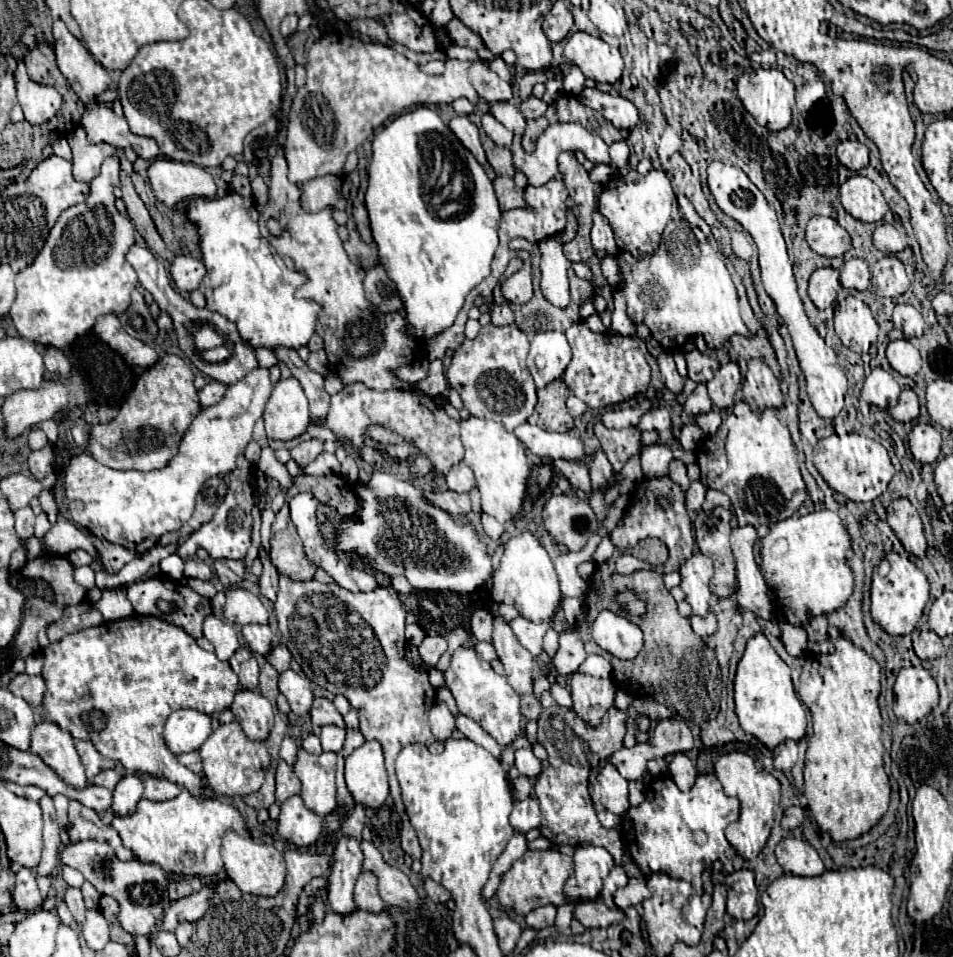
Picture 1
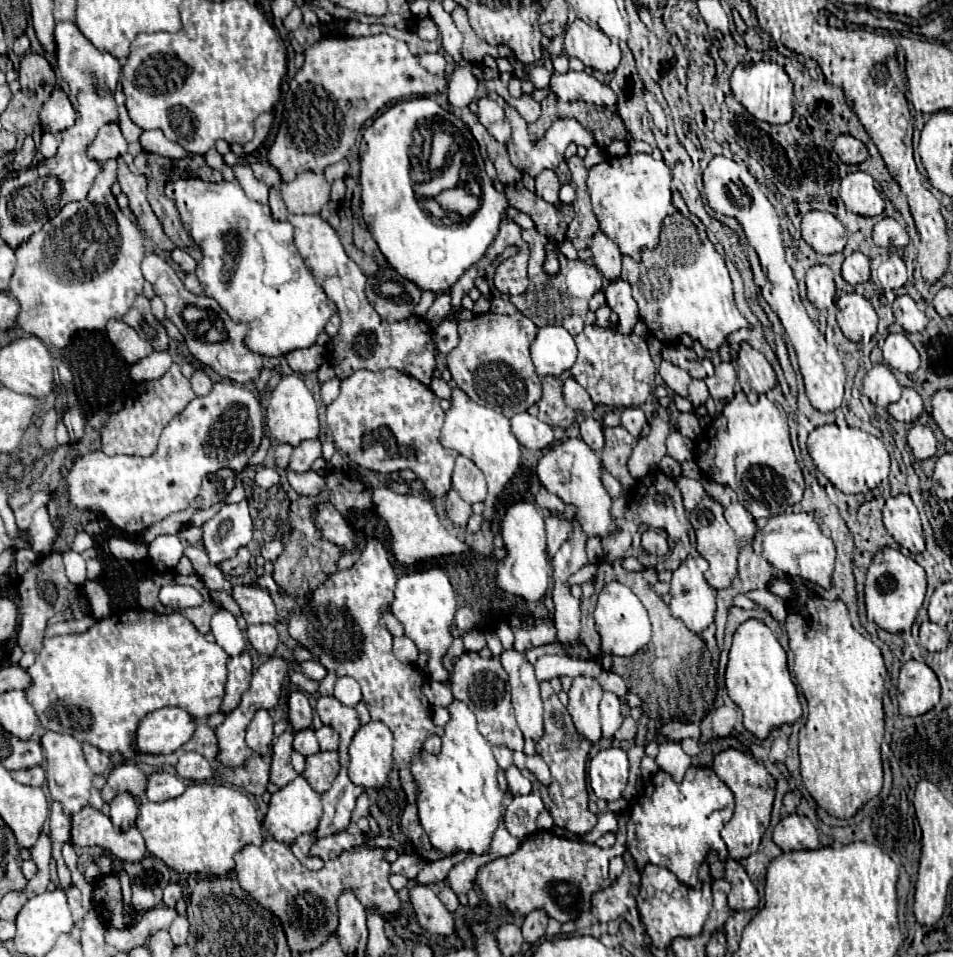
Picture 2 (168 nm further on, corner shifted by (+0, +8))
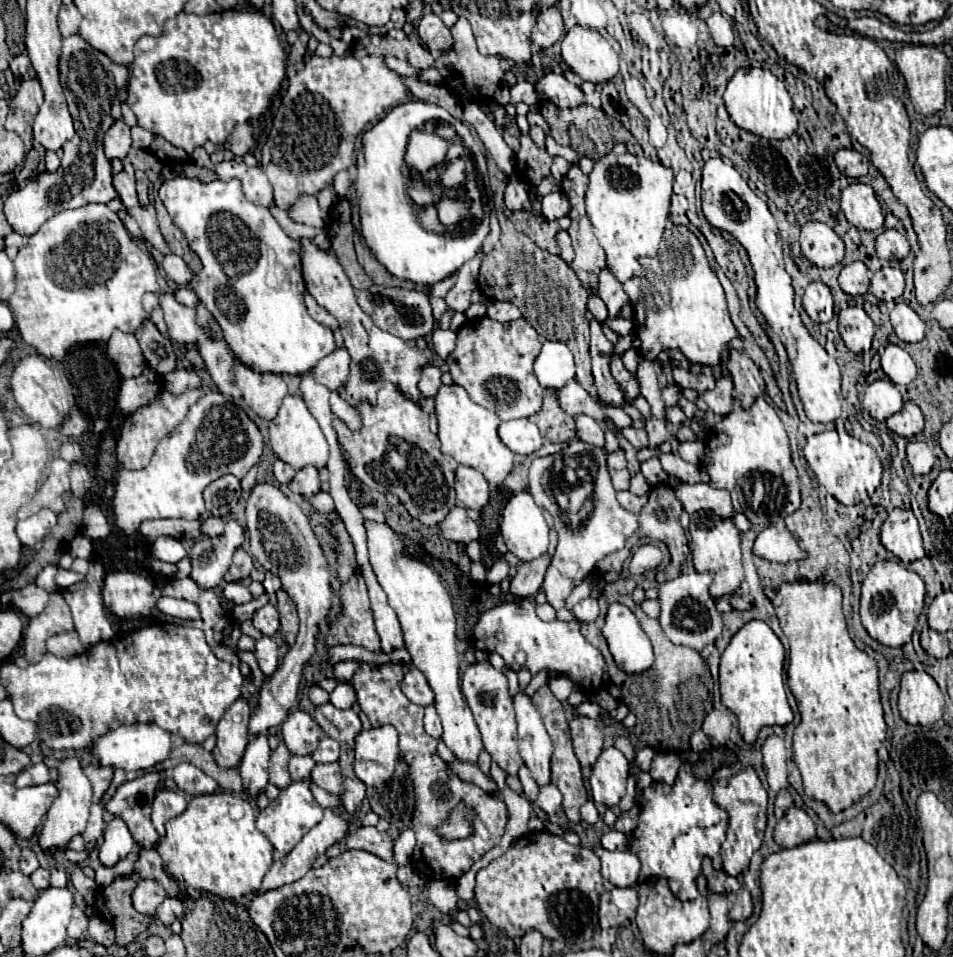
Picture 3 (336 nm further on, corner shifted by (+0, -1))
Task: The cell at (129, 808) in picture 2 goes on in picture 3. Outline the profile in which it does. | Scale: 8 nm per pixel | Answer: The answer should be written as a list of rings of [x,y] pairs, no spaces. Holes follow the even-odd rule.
[[[112,819],[104,831],[104,843],[98,849],[98,859],[104,867],[114,867],[134,847],[134,839],[122,819]]]

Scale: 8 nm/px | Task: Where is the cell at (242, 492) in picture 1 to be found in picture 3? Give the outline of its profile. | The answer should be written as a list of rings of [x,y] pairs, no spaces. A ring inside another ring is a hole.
[[[236,521],[226,523],[226,531],[220,537],[204,537],[190,549],[192,573],[200,589],[214,589],[222,581],[226,569],[232,563],[234,551],[242,545],[244,531]]]

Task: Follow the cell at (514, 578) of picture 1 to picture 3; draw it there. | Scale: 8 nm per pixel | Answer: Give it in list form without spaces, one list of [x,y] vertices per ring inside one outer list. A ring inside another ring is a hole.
[[[520,491],[508,499],[500,527],[508,551],[522,561],[532,561],[546,553],[548,525],[542,509],[534,503],[528,491]]]

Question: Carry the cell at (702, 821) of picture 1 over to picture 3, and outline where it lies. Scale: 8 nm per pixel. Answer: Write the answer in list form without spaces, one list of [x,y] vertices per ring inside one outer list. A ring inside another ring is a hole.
[[[683,763],[672,787],[666,783],[652,783],[648,789],[644,789],[638,827],[632,833],[629,848],[641,863],[637,885],[652,877],[664,877],[668,879],[674,897],[680,901],[696,899],[696,877],[700,875],[702,859],[710,857],[714,869],[722,869],[720,845],[726,829],[728,813],[714,803],[712,783],[696,779],[690,764]]]

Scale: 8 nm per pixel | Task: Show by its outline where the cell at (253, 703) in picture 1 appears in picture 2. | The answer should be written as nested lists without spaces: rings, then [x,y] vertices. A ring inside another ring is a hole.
[[[258,710],[246,730],[246,744],[258,752],[258,754],[266,754],[270,750],[270,744],[274,740],[274,732],[272,732],[272,718],[268,714],[268,710]]]

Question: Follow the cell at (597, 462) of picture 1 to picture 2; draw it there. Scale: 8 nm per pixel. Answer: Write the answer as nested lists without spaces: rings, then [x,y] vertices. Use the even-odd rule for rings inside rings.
[[[592,416],[584,418],[580,422],[580,438],[594,448],[594,452],[600,452],[604,448],[604,436],[602,436],[602,424],[596,422]]]

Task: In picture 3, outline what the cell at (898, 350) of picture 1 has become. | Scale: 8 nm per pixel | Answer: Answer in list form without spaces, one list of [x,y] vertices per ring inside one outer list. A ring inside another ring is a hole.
[[[888,345],[882,353],[882,369],[892,383],[910,383],[916,379],[916,365],[912,357],[898,345]]]

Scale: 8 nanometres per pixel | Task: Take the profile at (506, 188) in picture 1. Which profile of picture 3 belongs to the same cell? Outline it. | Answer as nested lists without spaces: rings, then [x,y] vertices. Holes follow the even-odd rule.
[[[514,211],[510,219],[516,225],[516,229],[522,231],[526,237],[530,237],[540,249],[546,249],[552,255],[560,255],[560,247],[554,235],[570,227],[571,221],[568,216],[548,223],[544,217],[538,217],[532,211]]]

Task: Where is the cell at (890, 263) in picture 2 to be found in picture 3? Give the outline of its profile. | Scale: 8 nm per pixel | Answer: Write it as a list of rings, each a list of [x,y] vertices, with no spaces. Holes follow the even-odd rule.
[[[886,265],[874,273],[870,293],[882,301],[894,301],[904,293],[904,275],[900,267]]]

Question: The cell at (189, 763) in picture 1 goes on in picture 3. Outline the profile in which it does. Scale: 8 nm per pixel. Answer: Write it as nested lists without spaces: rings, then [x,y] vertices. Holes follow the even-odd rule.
[[[178,763],[172,771],[172,777],[174,777],[178,789],[190,797],[214,793],[218,789],[218,783],[212,777],[208,777],[206,773],[202,773],[198,767],[194,767],[192,763]]]

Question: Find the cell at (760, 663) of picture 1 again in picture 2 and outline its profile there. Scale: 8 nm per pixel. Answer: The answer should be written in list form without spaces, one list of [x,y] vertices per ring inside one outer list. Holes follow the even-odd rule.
[[[746,620],[734,634],[726,668],[726,690],[744,712],[746,730],[760,740],[764,740],[774,728],[794,724],[802,716],[798,690],[786,666],[786,650],[780,646],[770,628],[758,620]]]

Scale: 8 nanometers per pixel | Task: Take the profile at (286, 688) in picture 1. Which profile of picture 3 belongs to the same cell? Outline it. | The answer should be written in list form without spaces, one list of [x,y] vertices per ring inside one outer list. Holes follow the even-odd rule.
[[[292,711],[282,723],[282,739],[292,755],[310,755],[320,741],[322,729],[304,711]]]

